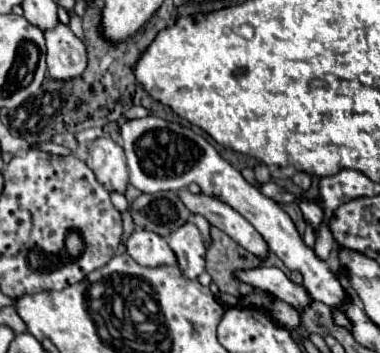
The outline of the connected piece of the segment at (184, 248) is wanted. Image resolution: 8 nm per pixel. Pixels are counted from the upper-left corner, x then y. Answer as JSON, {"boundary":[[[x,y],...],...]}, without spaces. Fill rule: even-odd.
{"boundary":[[[186,221],[182,227],[170,233],[168,243],[176,253],[184,277],[196,279],[204,271],[204,255],[206,255],[206,245],[198,227],[192,221]]]}

